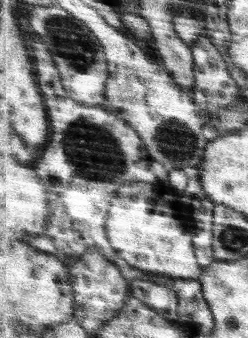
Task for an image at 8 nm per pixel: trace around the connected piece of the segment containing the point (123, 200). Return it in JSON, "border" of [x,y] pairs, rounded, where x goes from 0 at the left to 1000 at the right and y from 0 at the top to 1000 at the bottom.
{"border":[[[560,533],[496,544],[496,565],[464,577],[448,604],[427,672],[431,695],[448,695],[456,734],[536,790],[649,814],[690,814],[698,822],[815,822],[823,799],[798,772],[766,648],[726,604],[690,586],[677,544],[641,533]]]}

